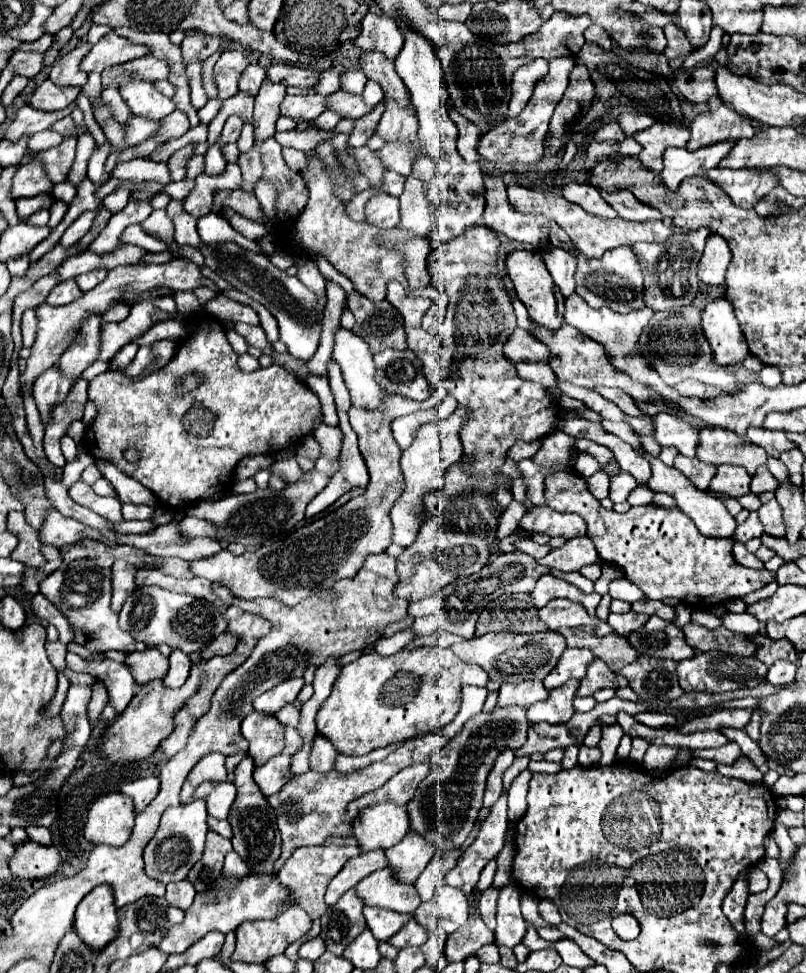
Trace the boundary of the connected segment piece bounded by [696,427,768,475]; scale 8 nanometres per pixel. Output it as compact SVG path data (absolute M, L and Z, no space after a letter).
M714 427L700 431L700 445L696 447L696 457L710 465L740 465L750 475L756 471L758 465L766 463L766 453L758 445L738 437L736 433Z

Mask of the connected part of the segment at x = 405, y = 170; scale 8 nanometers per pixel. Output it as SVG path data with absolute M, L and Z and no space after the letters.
M386 143L377 153L382 163L390 169L396 171L404 177L408 177L408 173L412 173L412 165L418 159L418 151L412 145L396 145L396 143Z

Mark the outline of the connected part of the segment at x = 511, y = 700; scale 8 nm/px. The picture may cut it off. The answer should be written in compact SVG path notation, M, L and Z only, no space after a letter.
M522 681L522 683L502 683L498 691L498 707L520 705L528 707L532 703L544 701L548 691L544 689L542 681Z

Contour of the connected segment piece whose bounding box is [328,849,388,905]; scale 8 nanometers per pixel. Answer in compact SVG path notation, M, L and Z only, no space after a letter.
M382 849L366 851L354 859L350 859L344 865L344 869L328 885L328 905L334 905L358 881L362 881L364 877L368 877L370 873L374 873L378 869L384 869L386 865L388 865L388 861L386 861Z

